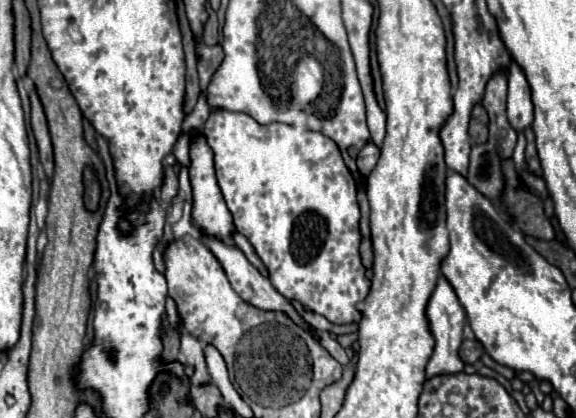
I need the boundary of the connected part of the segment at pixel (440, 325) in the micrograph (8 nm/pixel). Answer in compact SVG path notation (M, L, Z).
M445 276L439 278L437 282L437 288L429 300L429 306L427 306L427 318L429 318L429 326L431 326L431 332L435 336L435 350L429 358L429 364L427 364L427 378L429 376L437 376L437 374L453 374L453 372L461 372L463 370L463 362L459 358L459 346L463 342L463 326L465 326L465 312L463 312L463 306L459 304L451 284L445 280Z

